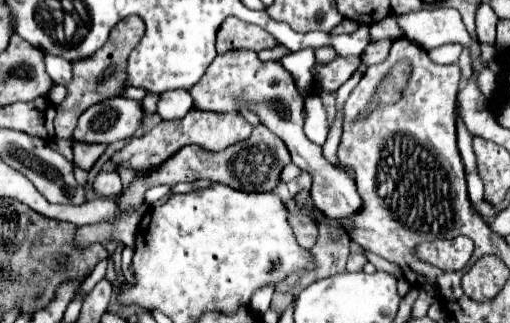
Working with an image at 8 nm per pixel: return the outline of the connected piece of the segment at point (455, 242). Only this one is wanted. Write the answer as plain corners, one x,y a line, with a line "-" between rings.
457,236
453,240
423,242
413,250
413,254
439,270
457,272
467,266
467,262
473,254
473,242
465,236

